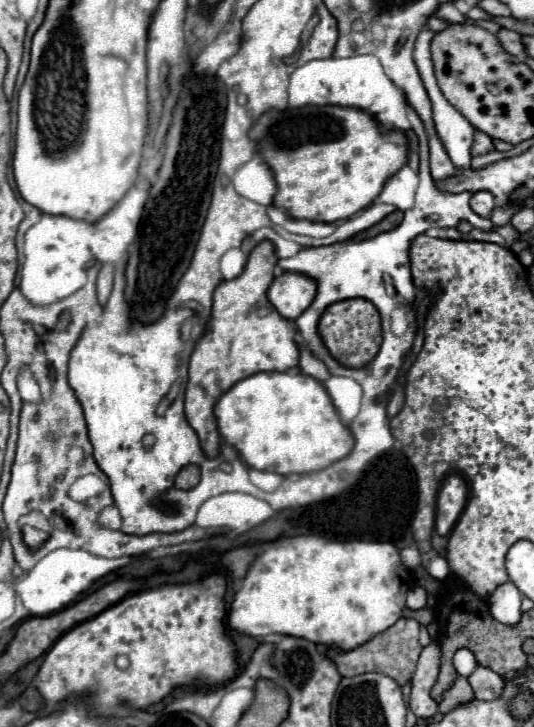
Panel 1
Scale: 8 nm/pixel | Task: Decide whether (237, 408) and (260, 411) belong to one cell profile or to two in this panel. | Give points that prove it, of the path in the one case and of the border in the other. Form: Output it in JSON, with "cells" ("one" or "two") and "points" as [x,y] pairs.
{"cells":"one","points":[[248,413]]}

